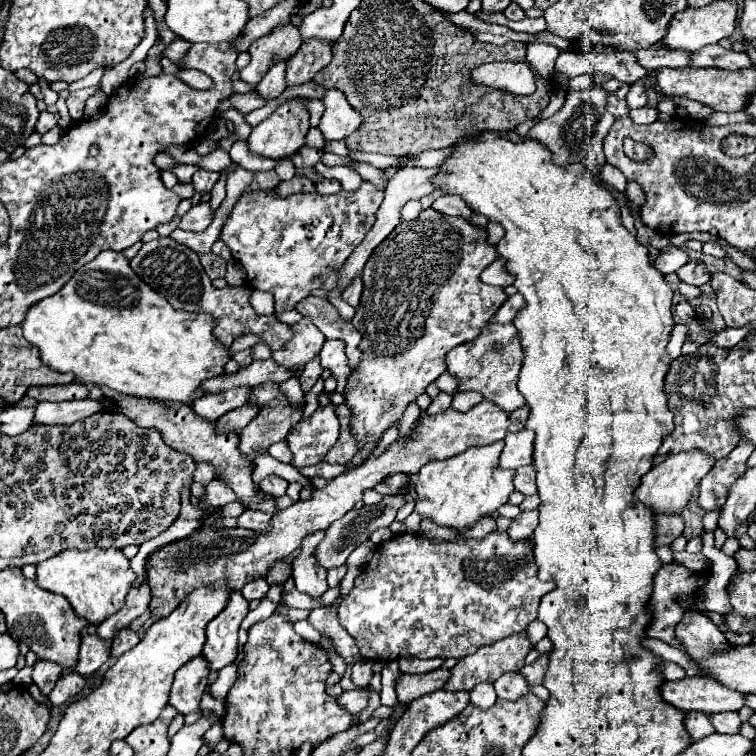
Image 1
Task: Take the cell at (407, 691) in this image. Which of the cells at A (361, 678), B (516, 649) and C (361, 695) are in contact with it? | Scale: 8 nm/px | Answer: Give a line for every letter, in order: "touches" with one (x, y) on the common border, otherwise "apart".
A: apart
B: touches (448, 678)
C: apart

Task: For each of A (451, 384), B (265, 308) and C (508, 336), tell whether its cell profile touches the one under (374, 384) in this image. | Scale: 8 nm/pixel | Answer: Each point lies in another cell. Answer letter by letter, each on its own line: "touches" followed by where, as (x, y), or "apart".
A: touches (439, 376)
B: apart
C: touches (463, 343)

